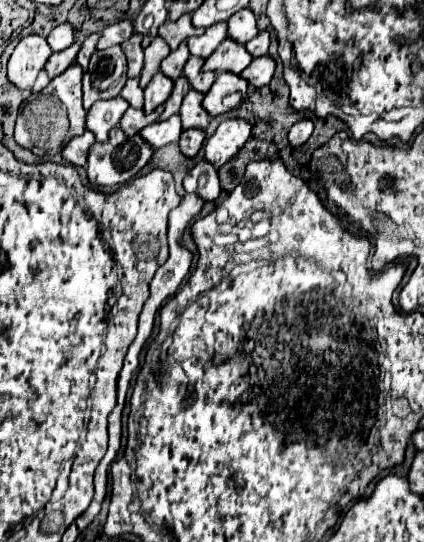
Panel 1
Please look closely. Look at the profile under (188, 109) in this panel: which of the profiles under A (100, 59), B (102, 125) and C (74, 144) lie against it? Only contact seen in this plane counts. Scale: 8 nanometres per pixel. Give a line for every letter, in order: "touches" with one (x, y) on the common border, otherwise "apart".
A: apart
B: apart
C: apart

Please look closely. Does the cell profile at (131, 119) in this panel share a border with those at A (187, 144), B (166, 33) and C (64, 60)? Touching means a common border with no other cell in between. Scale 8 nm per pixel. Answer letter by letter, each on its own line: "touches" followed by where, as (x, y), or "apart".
A: apart
B: apart
C: apart

